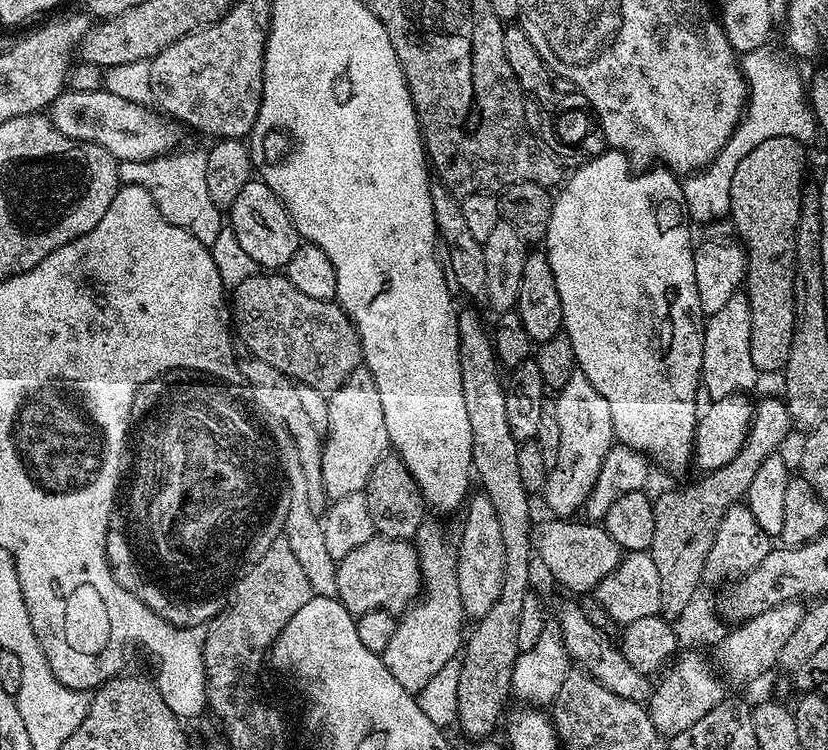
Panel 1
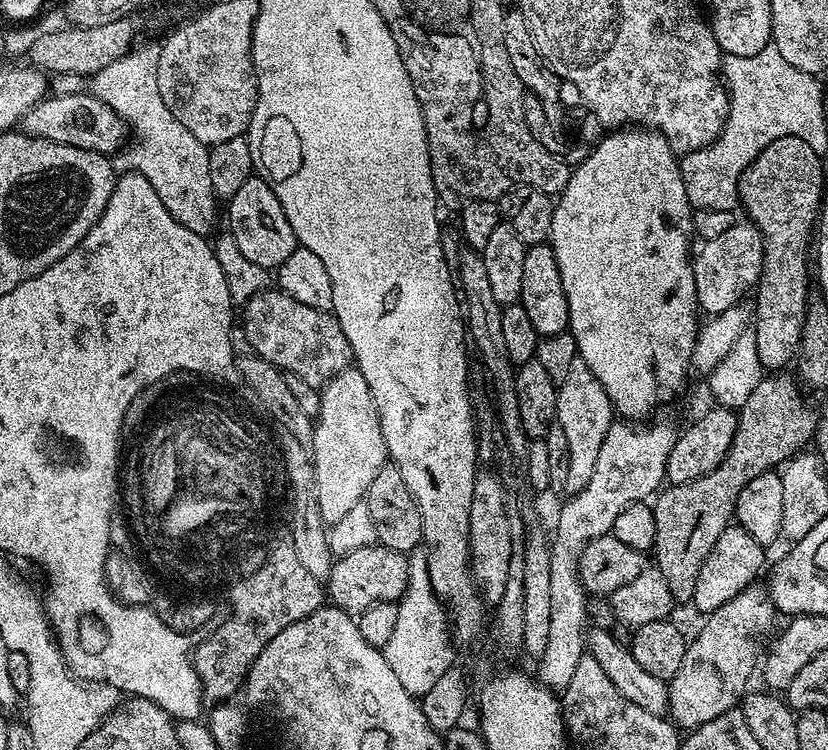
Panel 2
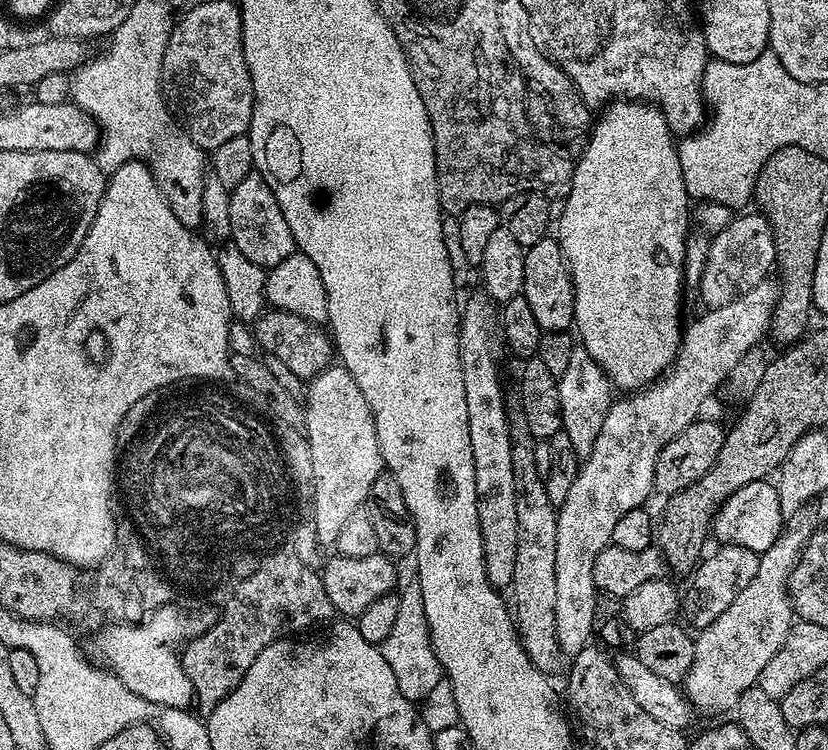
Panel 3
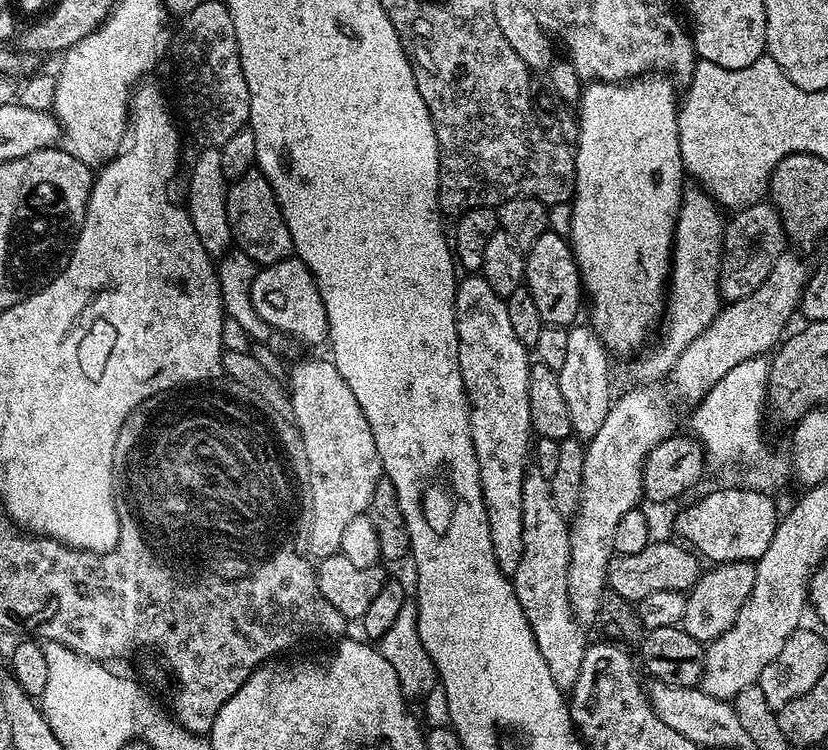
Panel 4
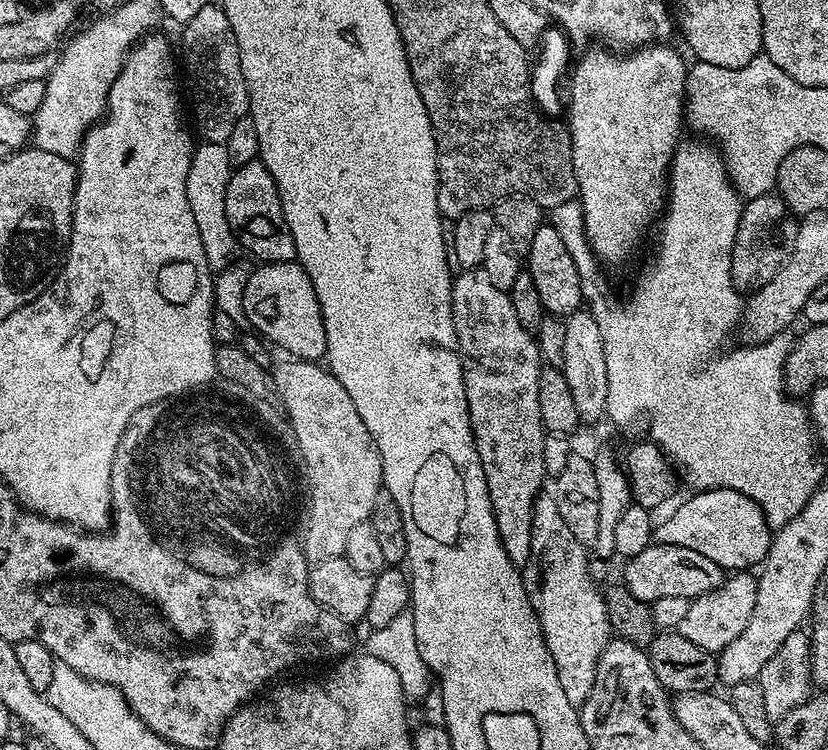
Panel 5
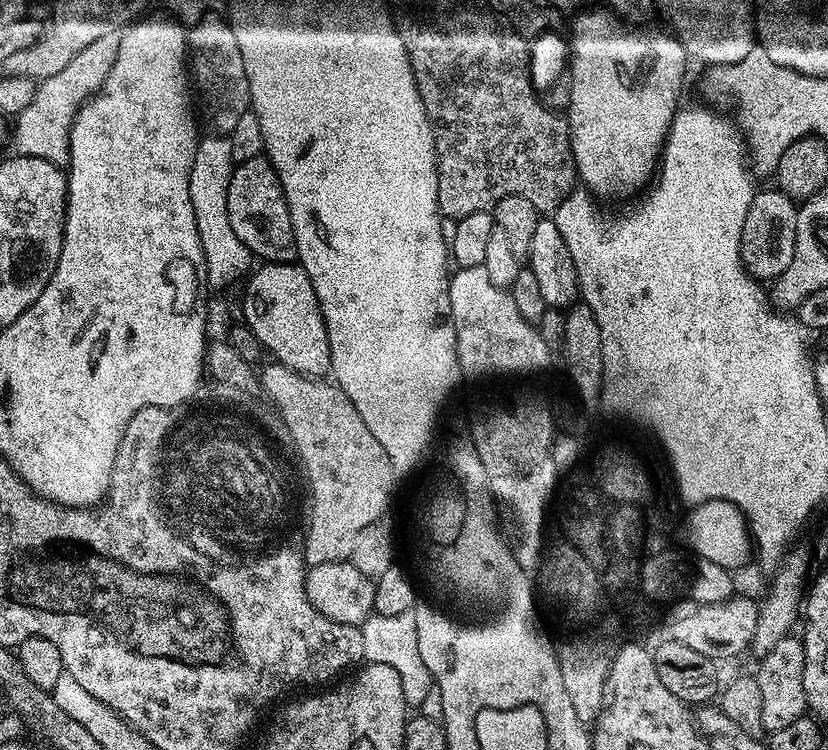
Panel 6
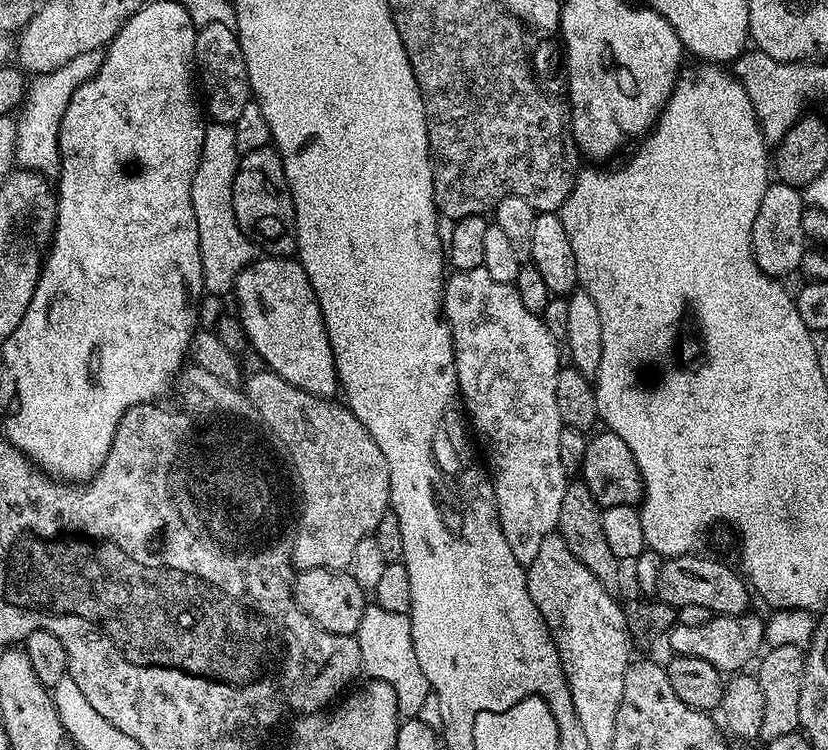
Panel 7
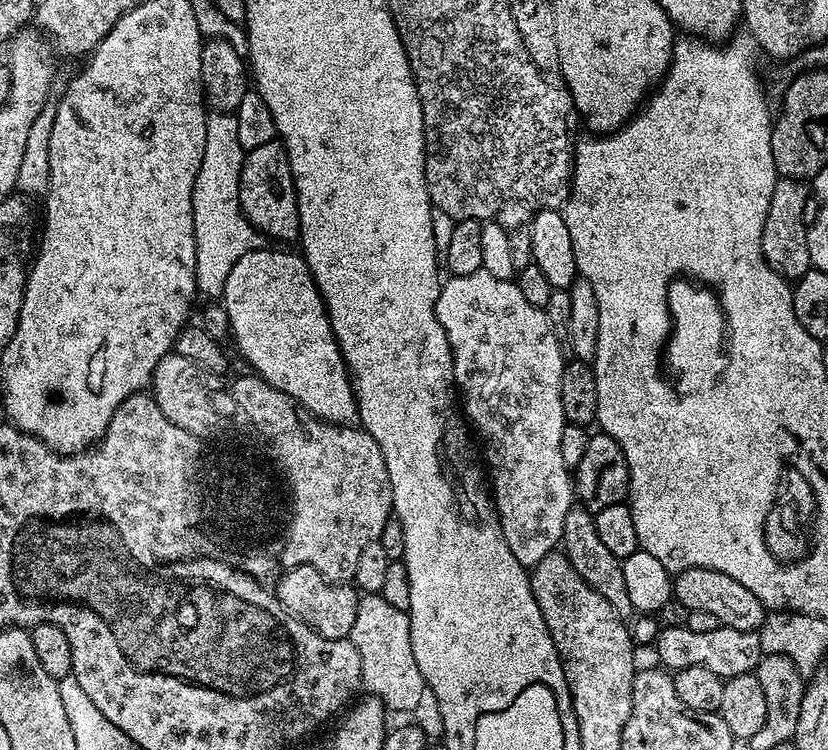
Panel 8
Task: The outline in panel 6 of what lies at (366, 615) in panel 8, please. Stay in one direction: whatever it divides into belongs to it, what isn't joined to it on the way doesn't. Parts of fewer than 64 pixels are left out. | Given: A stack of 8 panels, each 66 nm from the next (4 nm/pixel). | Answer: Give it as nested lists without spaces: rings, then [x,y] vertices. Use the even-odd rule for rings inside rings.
[[[415,611],[406,614],[394,614],[394,618],[370,615],[359,625],[362,630],[362,650],[364,660],[370,664],[390,666],[394,674],[402,682],[402,694],[409,709],[418,710],[422,702],[426,702],[426,694],[432,689],[432,675],[426,670],[426,662],[422,662],[422,653],[418,650],[418,626]]]

